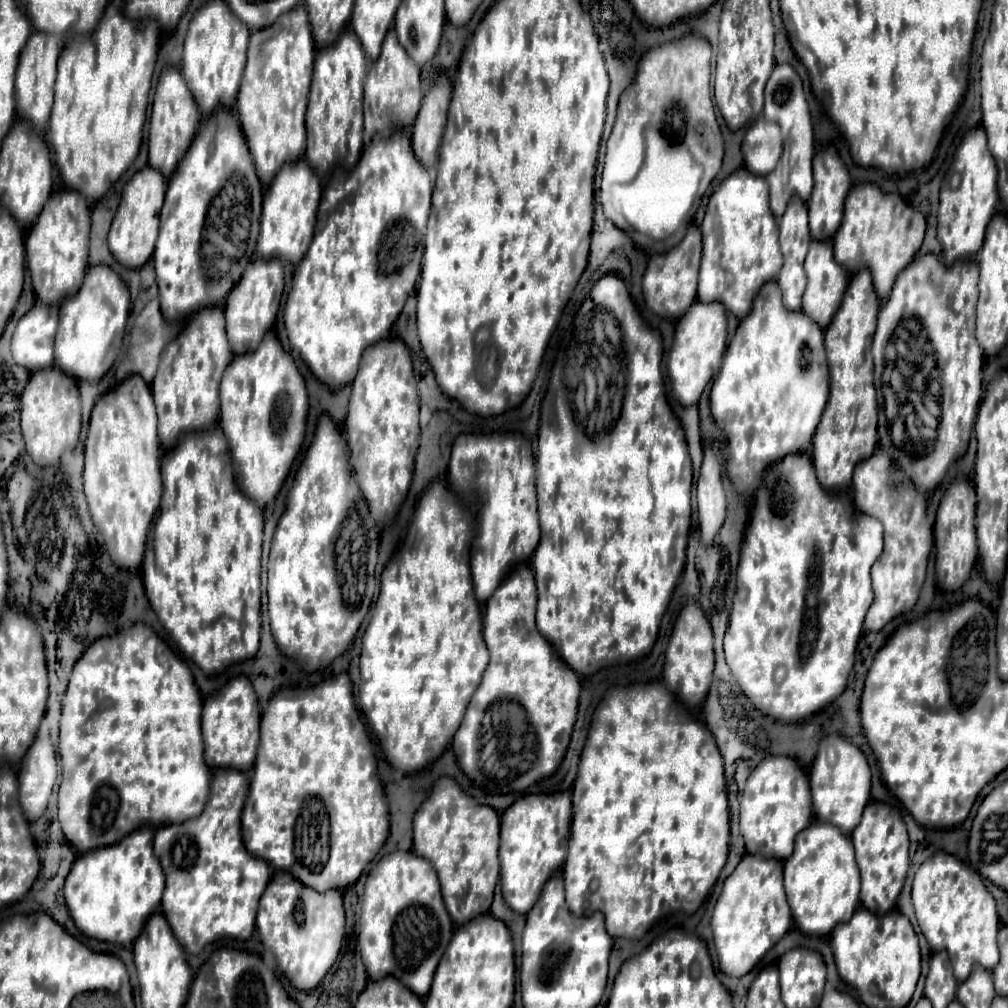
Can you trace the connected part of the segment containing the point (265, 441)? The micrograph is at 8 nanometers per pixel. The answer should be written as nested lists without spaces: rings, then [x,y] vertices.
[[[273,332],[251,356],[233,356],[221,380],[221,428],[229,442],[241,490],[261,506],[269,506],[303,444],[307,416],[305,382]]]

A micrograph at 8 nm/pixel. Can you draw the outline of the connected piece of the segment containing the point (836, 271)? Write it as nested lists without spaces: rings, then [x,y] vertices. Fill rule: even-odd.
[[[813,240],[811,248],[805,258],[805,274],[807,274],[807,286],[803,294],[803,312],[813,318],[821,328],[827,328],[831,322],[835,310],[839,308],[839,302],[843,298],[843,292],[847,288],[849,276],[839,268],[839,262],[835,260],[831,252],[831,240]]]

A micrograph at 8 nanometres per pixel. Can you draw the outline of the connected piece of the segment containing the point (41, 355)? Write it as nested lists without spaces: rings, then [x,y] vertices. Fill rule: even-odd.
[[[35,302],[33,308],[21,316],[11,340],[15,364],[27,368],[29,372],[49,368],[53,364],[57,314],[59,308],[53,304]]]

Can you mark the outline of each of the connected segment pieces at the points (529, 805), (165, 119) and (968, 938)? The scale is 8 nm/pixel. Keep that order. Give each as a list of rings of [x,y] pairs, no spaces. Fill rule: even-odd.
[[[553,792],[553,794],[527,794],[517,798],[501,814],[501,846],[499,846],[499,864],[501,864],[501,894],[511,910],[527,914],[547,878],[557,874],[565,862],[567,838],[571,828],[571,794]]]
[[[169,66],[161,72],[151,110],[149,164],[161,170],[163,176],[171,176],[201,122],[201,112],[199,108],[195,108],[195,100],[191,100],[191,92],[187,92],[187,84],[183,84],[183,74],[179,72],[179,68]]]
[[[935,852],[929,860],[919,866],[913,882],[913,906],[917,914],[917,924],[927,938],[931,950],[947,950],[955,978],[963,982],[973,964],[981,964],[987,970],[993,970],[999,962],[997,930],[999,916],[995,900],[987,890],[983,876],[975,872],[969,864],[947,852]]]

